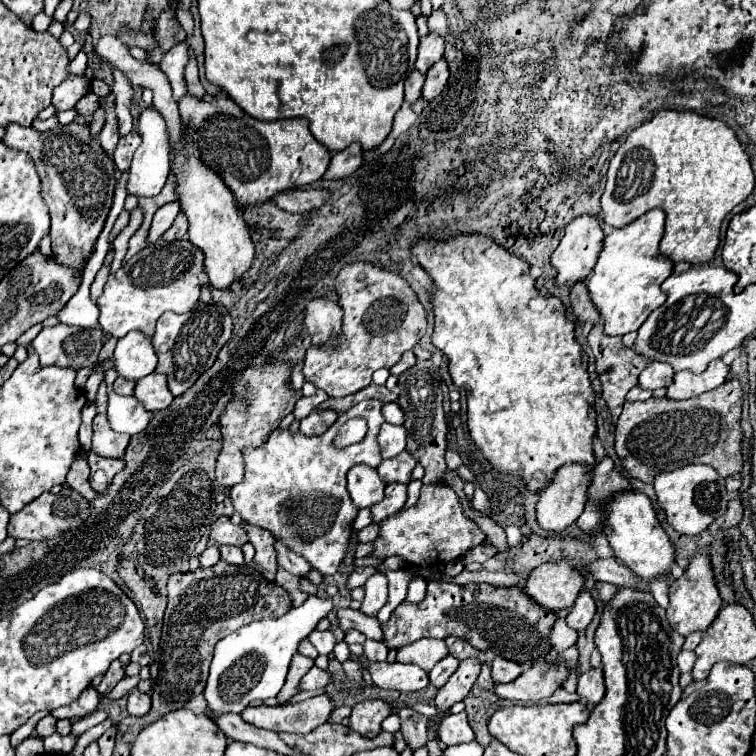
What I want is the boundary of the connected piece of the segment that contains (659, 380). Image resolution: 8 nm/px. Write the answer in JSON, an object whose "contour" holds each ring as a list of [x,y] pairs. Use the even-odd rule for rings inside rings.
{"contour":[[[651,362],[641,374],[639,374],[639,386],[641,388],[667,388],[673,382],[673,368],[665,362]]]}

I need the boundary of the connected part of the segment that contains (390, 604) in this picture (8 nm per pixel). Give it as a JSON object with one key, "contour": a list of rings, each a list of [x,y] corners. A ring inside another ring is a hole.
{"contour":[[[383,568],[381,570],[385,576],[387,576],[387,580],[389,580],[389,600],[387,600],[387,604],[379,610],[379,614],[377,614],[377,618],[381,620],[381,622],[387,622],[389,620],[389,616],[391,616],[391,612],[405,600],[405,596],[407,596],[407,584],[409,584],[409,580],[411,580],[411,572],[409,570],[389,570],[389,568]]]}

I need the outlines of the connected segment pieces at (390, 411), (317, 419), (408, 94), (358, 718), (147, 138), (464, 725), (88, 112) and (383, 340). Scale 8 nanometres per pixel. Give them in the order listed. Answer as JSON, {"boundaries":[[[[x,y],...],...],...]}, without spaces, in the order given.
{"boundaries":[[[[389,402],[389,404],[383,404],[383,416],[389,424],[403,424],[405,422],[405,414],[403,410],[399,408],[397,402]]],[[[313,410],[307,418],[301,420],[301,432],[307,432],[307,436],[317,436],[325,432],[335,420],[337,420],[335,410]]],[[[413,70],[413,72],[409,74],[409,78],[407,78],[407,82],[405,82],[405,100],[407,100],[409,104],[413,104],[413,102],[417,102],[417,100],[421,98],[423,80],[425,80],[425,76],[419,74],[417,70]]],[[[365,700],[353,708],[349,730],[359,732],[365,738],[375,738],[381,732],[381,722],[391,712],[391,706],[383,700]]],[[[147,108],[141,114],[141,118],[139,118],[139,134],[141,134],[143,142],[137,148],[135,156],[133,156],[125,190],[127,190],[127,194],[143,198],[143,196],[155,196],[155,194],[159,194],[161,188],[165,186],[167,176],[169,176],[171,170],[171,148],[165,120],[159,118],[159,112],[155,112],[155,108]]],[[[459,712],[459,714],[449,714],[441,720],[439,726],[439,738],[447,744],[463,744],[463,742],[471,742],[475,740],[475,732],[471,730],[469,722],[467,722],[467,714]]],[[[89,92],[77,102],[75,109],[80,115],[92,116],[99,106],[99,98],[93,92]]],[[[357,260],[345,264],[335,278],[335,290],[339,294],[339,306],[343,308],[341,334],[321,346],[309,346],[303,376],[331,398],[341,398],[369,386],[375,370],[391,368],[403,352],[421,340],[427,330],[427,310],[407,280],[369,262]]]]}

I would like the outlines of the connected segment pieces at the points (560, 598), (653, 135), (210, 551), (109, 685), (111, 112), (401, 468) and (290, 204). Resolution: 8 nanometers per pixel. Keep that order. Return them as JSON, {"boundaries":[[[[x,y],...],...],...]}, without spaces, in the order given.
{"boundaries":[[[[567,558],[537,566],[531,572],[525,590],[539,606],[557,612],[561,608],[573,606],[583,586],[583,572]]],[[[661,110],[649,122],[635,128],[611,158],[607,186],[601,196],[603,222],[613,228],[621,228],[653,208],[663,208],[667,220],[661,252],[673,262],[685,260],[691,264],[705,264],[713,258],[719,246],[719,228],[723,218],[753,192],[753,186],[755,180],[749,156],[733,128],[729,128],[723,120],[705,118],[695,112]]],[[[211,544],[201,556],[199,556],[199,560],[201,560],[201,566],[215,566],[217,562],[219,562],[219,548],[215,546],[215,544]]],[[[115,660],[115,662],[109,666],[109,670],[105,672],[101,684],[97,686],[97,692],[99,692],[99,694],[107,694],[107,692],[111,692],[111,690],[115,688],[115,684],[117,684],[123,676],[125,676],[125,674],[123,674],[123,666],[121,666],[119,660]]],[[[107,96],[103,102],[101,102],[103,110],[105,110],[105,126],[103,130],[99,132],[101,134],[101,144],[103,144],[103,150],[111,156],[113,150],[115,150],[115,144],[119,140],[119,130],[117,130],[117,112],[115,112],[115,96]]],[[[405,450],[395,458],[383,460],[379,464],[379,474],[383,476],[383,480],[387,484],[391,484],[391,482],[405,482],[407,484],[411,480],[411,470],[415,468],[415,464],[417,464],[417,460]]],[[[285,190],[279,192],[271,198],[273,204],[277,204],[279,208],[291,212],[291,214],[305,214],[311,212],[315,208],[319,208],[319,204],[323,204],[323,200],[329,200],[327,192],[319,192],[319,190]]]]}

